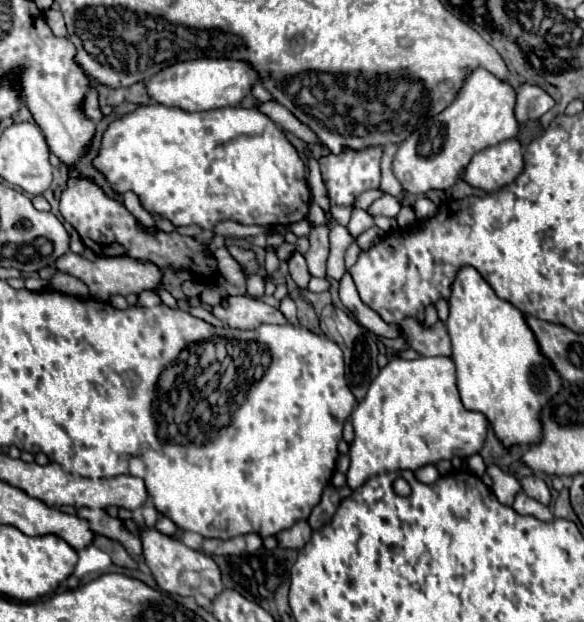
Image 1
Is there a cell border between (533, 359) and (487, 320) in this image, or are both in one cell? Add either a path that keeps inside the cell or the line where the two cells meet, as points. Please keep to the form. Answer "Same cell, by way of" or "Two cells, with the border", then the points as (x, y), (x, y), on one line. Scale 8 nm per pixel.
Same cell, by way of (500, 350)

